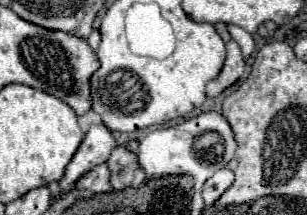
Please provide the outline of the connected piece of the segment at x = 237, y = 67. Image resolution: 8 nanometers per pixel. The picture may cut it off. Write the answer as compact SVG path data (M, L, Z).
M228 41L226 43L226 61L224 61L224 67L222 67L220 75L206 85L206 95L208 97L220 95L226 87L230 87L232 83L238 81L238 77L244 73L244 69L246 69L246 63L244 63L244 57L240 53L238 43Z

